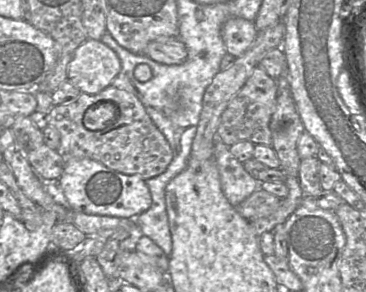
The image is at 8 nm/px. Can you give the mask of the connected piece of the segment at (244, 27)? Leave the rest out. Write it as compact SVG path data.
M238 17L229 18L221 28L227 54L241 56L252 45L257 33L254 21Z

